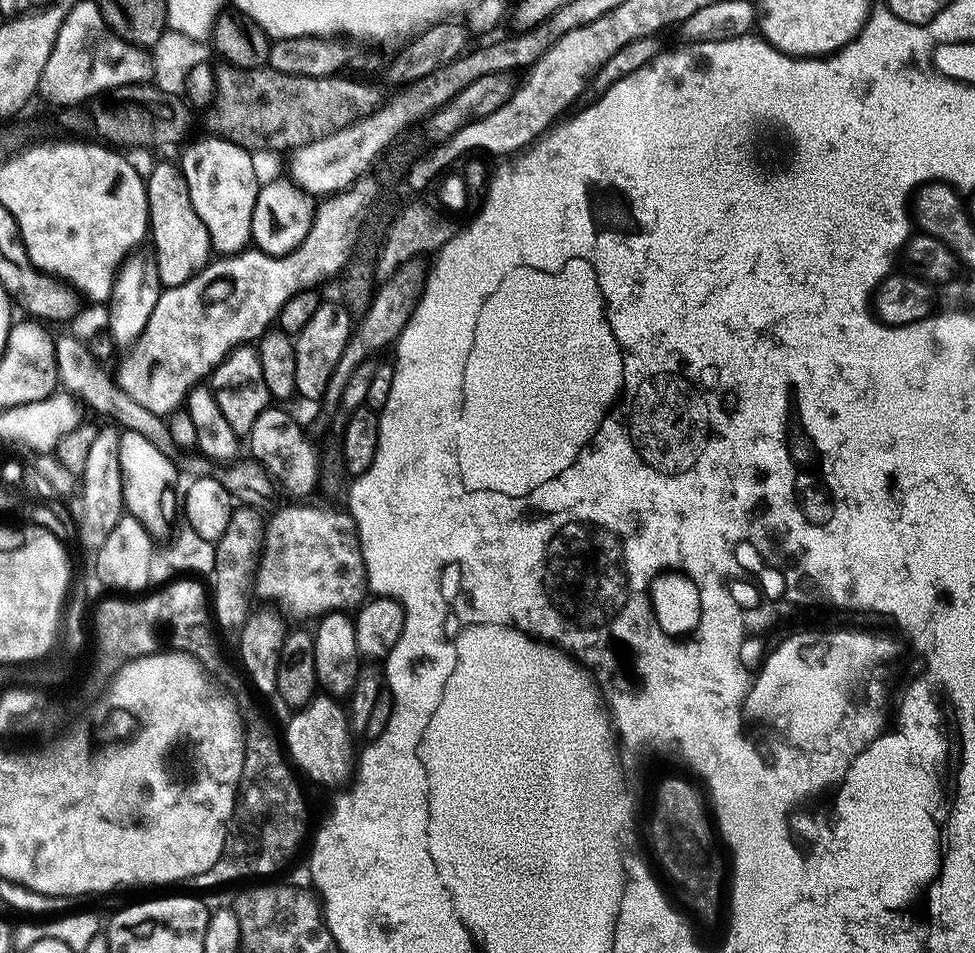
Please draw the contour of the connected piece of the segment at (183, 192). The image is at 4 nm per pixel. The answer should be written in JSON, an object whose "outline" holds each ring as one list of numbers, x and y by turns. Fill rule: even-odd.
{"outline":[[175,163,154,165,152,173,147,173,146,183,150,244,152,240,152,248,156,251,154,276,164,288,173,288,194,278,210,263,213,255,210,234,206,226,202,226,202,218,194,214,186,178]]}

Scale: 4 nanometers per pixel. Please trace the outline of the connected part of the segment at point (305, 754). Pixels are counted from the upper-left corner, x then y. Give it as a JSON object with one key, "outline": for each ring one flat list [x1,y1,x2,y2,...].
{"outline":[[317,694,303,708,295,709,291,715,284,736,282,732,282,740,291,763,301,773,304,771,310,779,317,780,320,784,343,785,354,768,354,736,349,731,348,713,342,707,341,701,327,694]]}

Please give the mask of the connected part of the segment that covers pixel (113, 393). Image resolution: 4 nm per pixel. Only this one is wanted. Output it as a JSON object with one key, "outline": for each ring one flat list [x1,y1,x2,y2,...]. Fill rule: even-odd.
{"outline":[[56,336,54,349,58,380,63,391,72,393,85,409,93,408,104,416,115,413,120,418,119,425,130,432,145,433,148,430,147,426,156,422,156,417,150,410,146,410,144,406,138,406,138,402,134,402,134,398,130,398,117,381,117,385,112,381,111,374,104,369,107,367,101,366,91,356,88,345,83,339,80,341,76,336]]}

